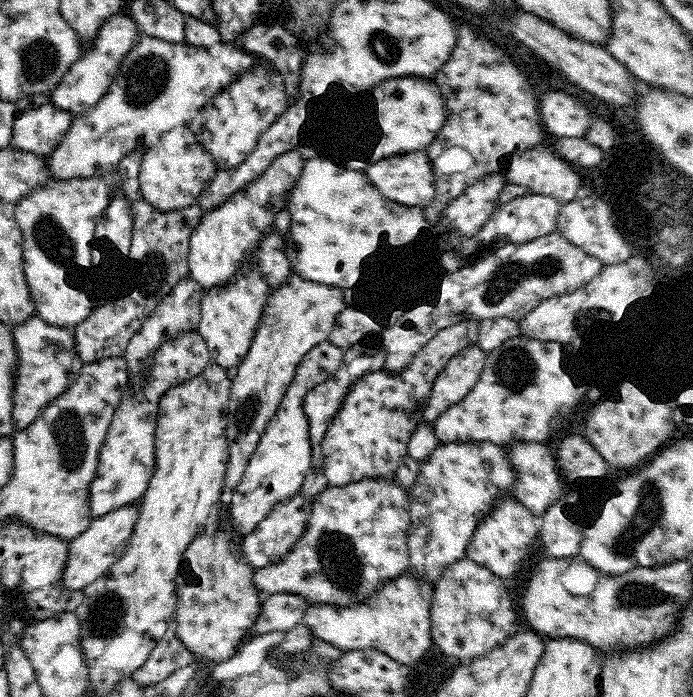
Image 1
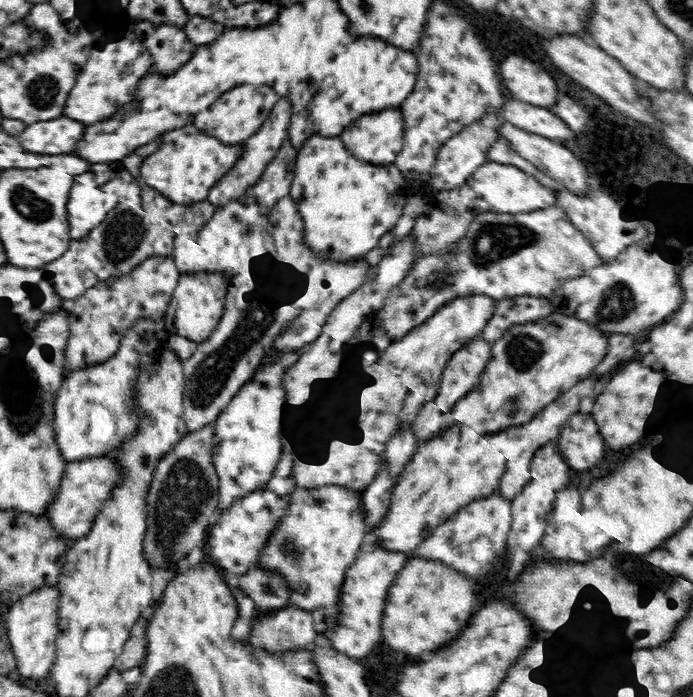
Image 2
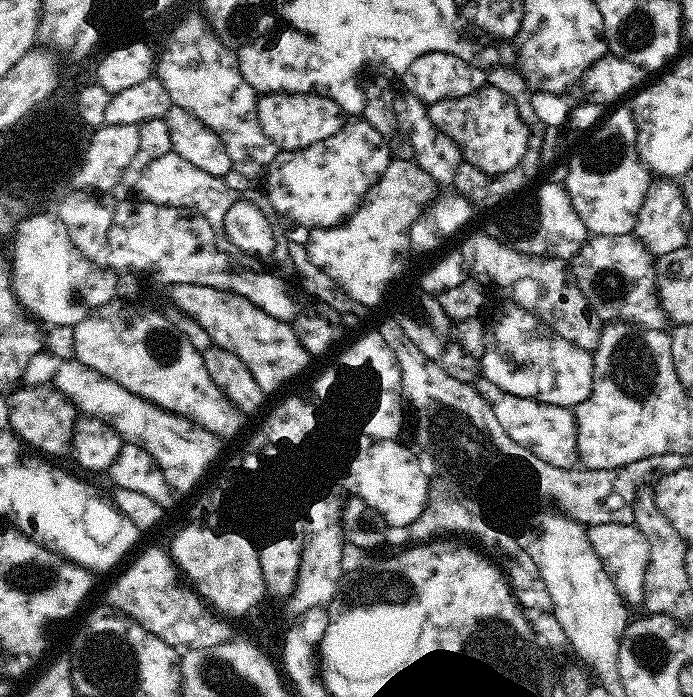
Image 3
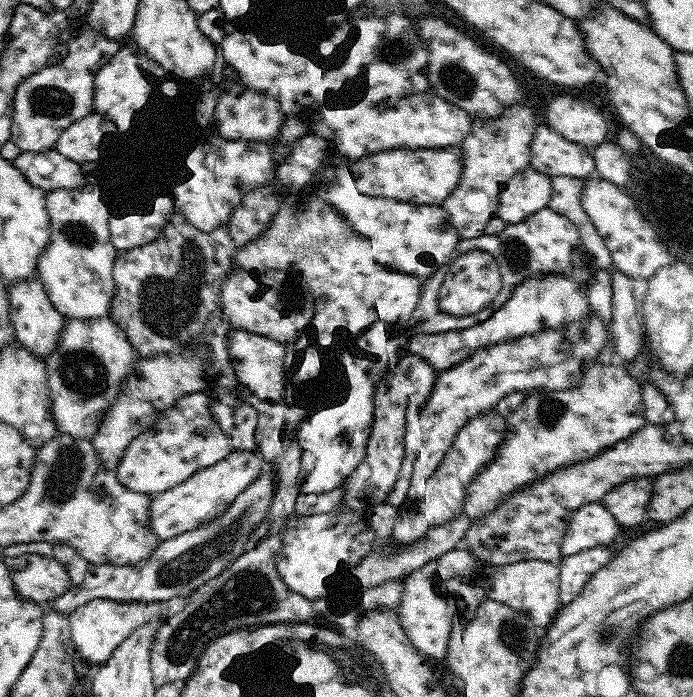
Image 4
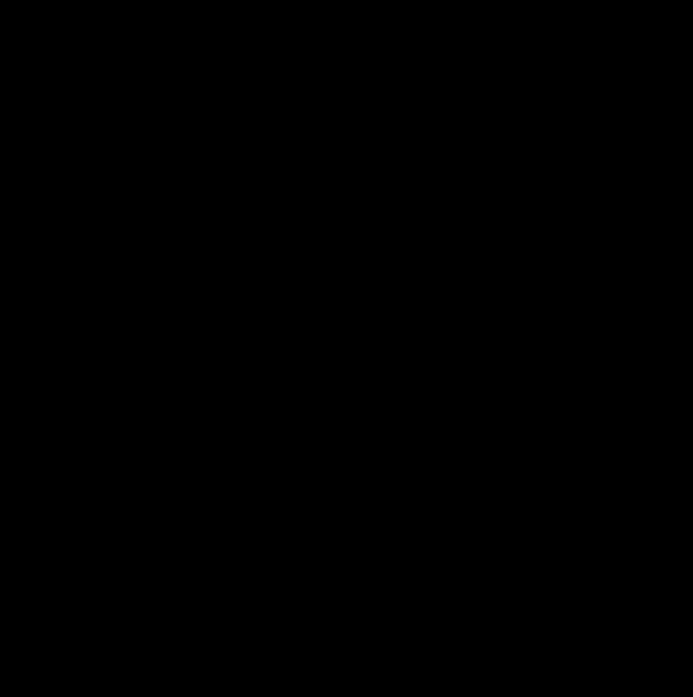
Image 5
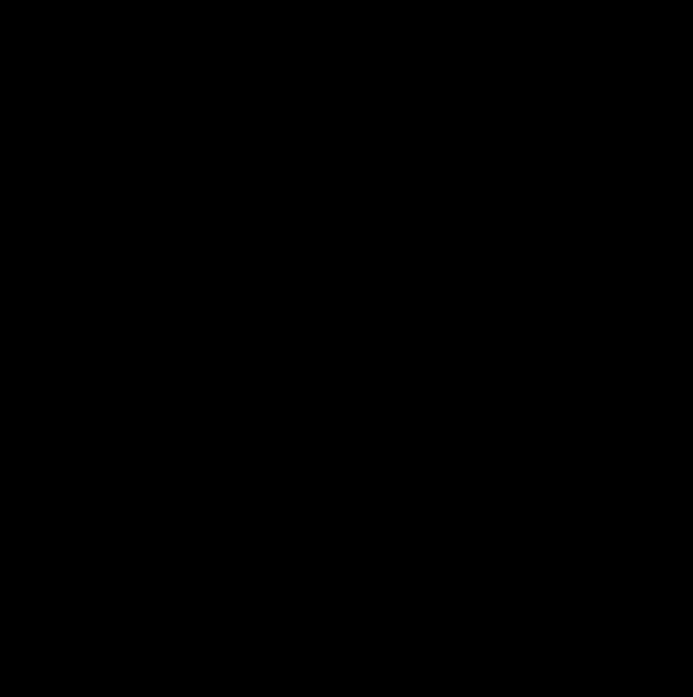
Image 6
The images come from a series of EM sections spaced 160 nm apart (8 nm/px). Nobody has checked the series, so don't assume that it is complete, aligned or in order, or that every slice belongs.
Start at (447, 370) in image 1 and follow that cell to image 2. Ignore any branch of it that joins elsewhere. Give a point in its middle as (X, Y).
(464, 368)

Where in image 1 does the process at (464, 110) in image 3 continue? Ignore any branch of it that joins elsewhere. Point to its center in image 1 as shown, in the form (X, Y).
(173, 173)

